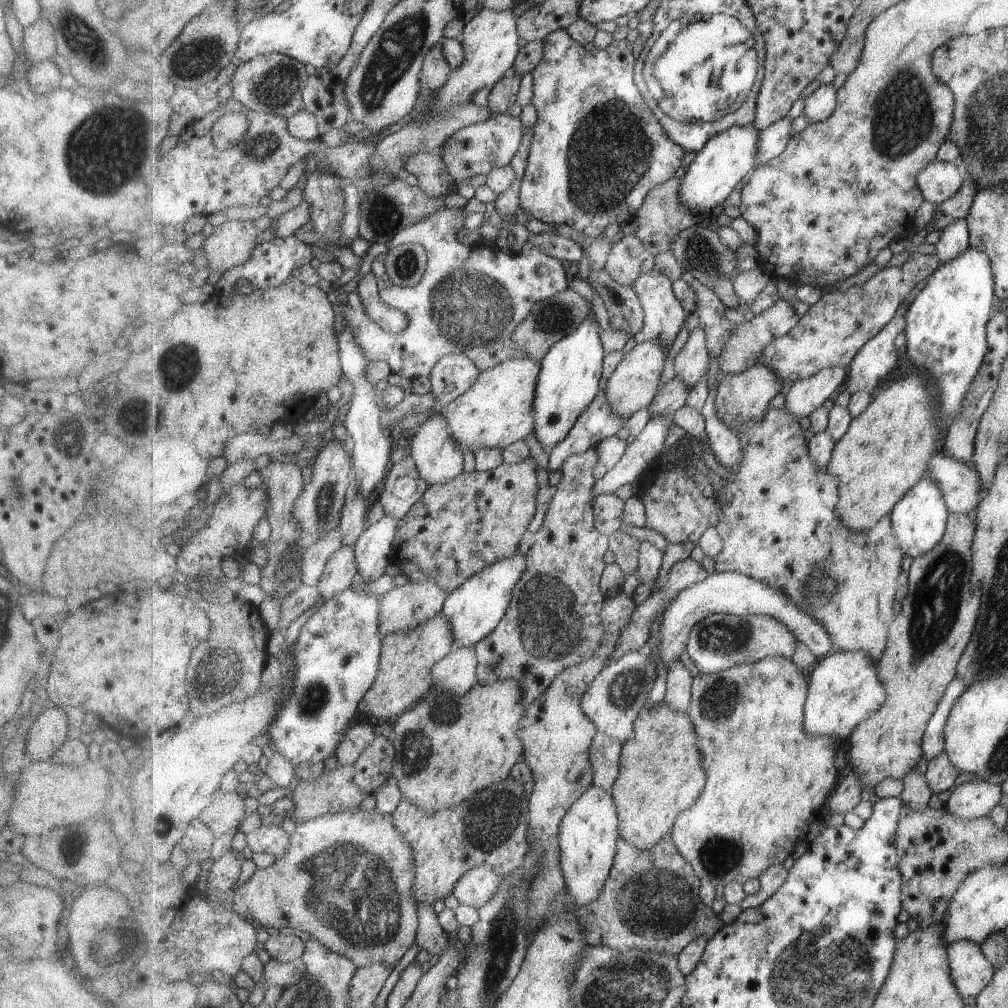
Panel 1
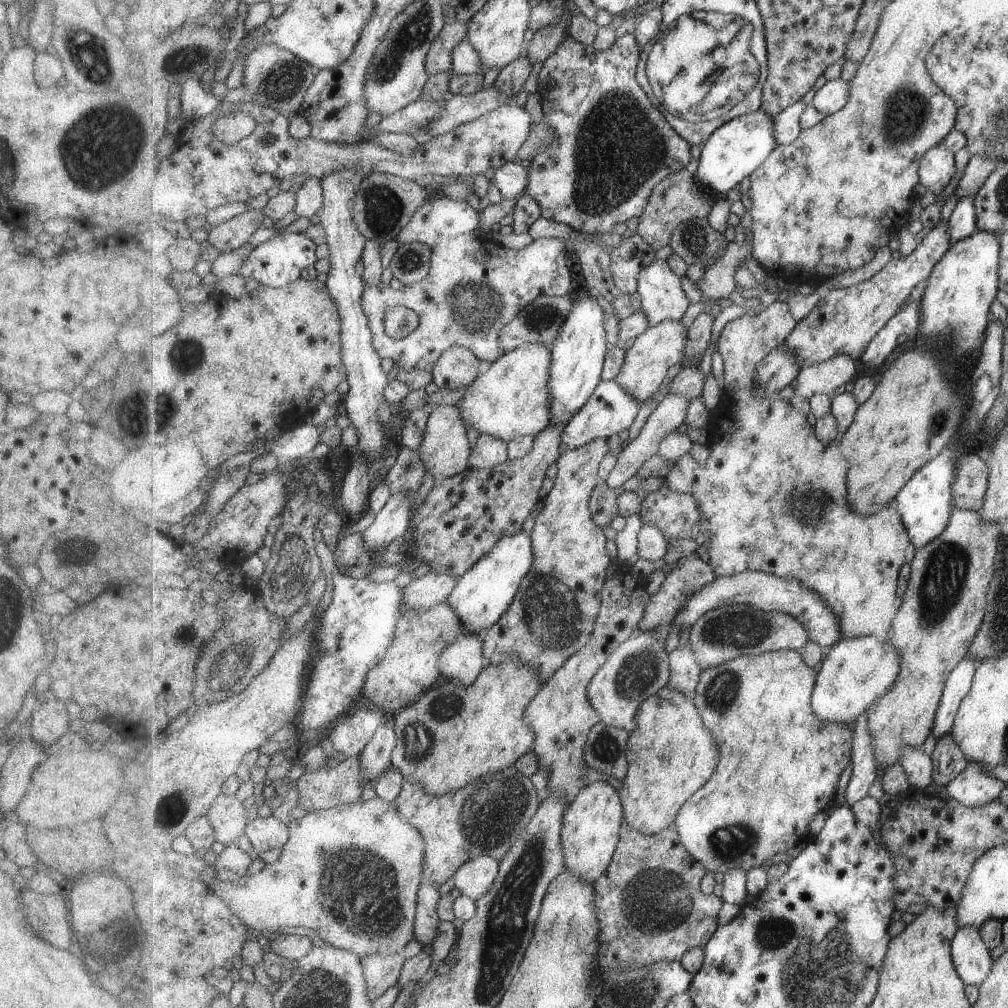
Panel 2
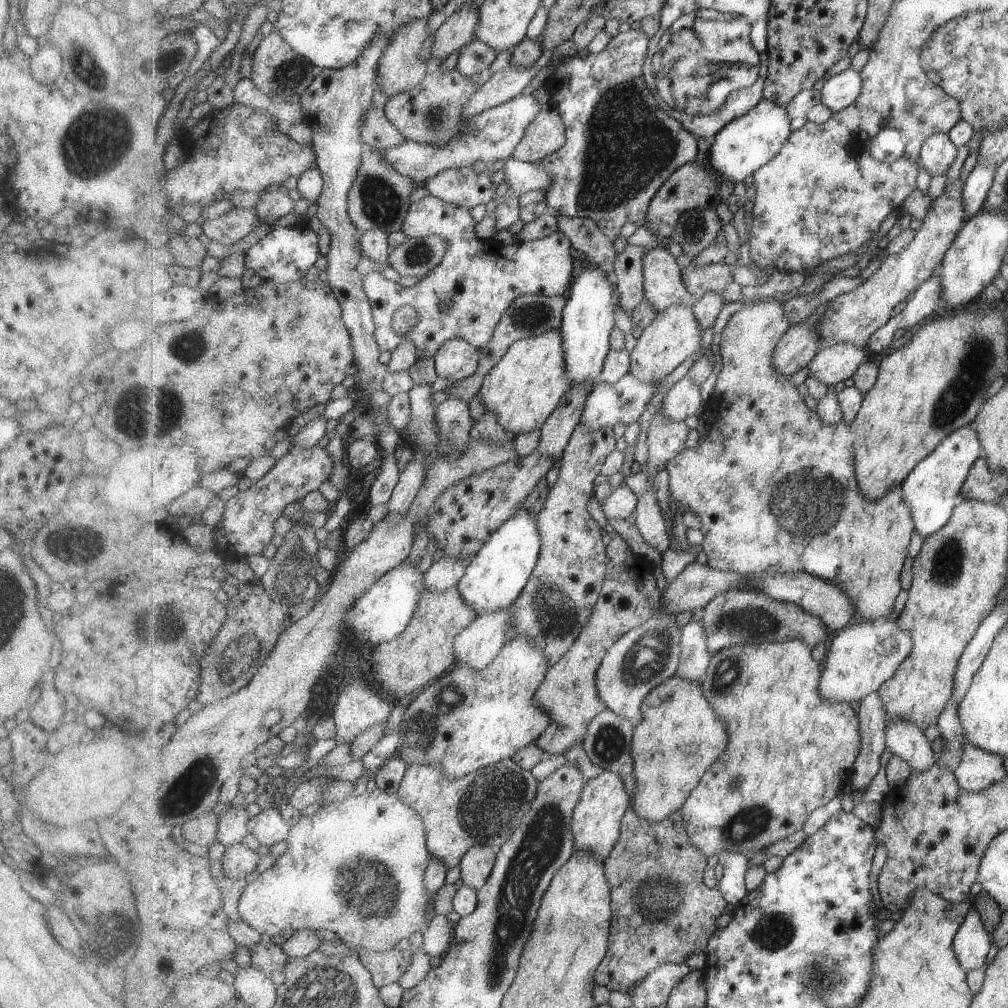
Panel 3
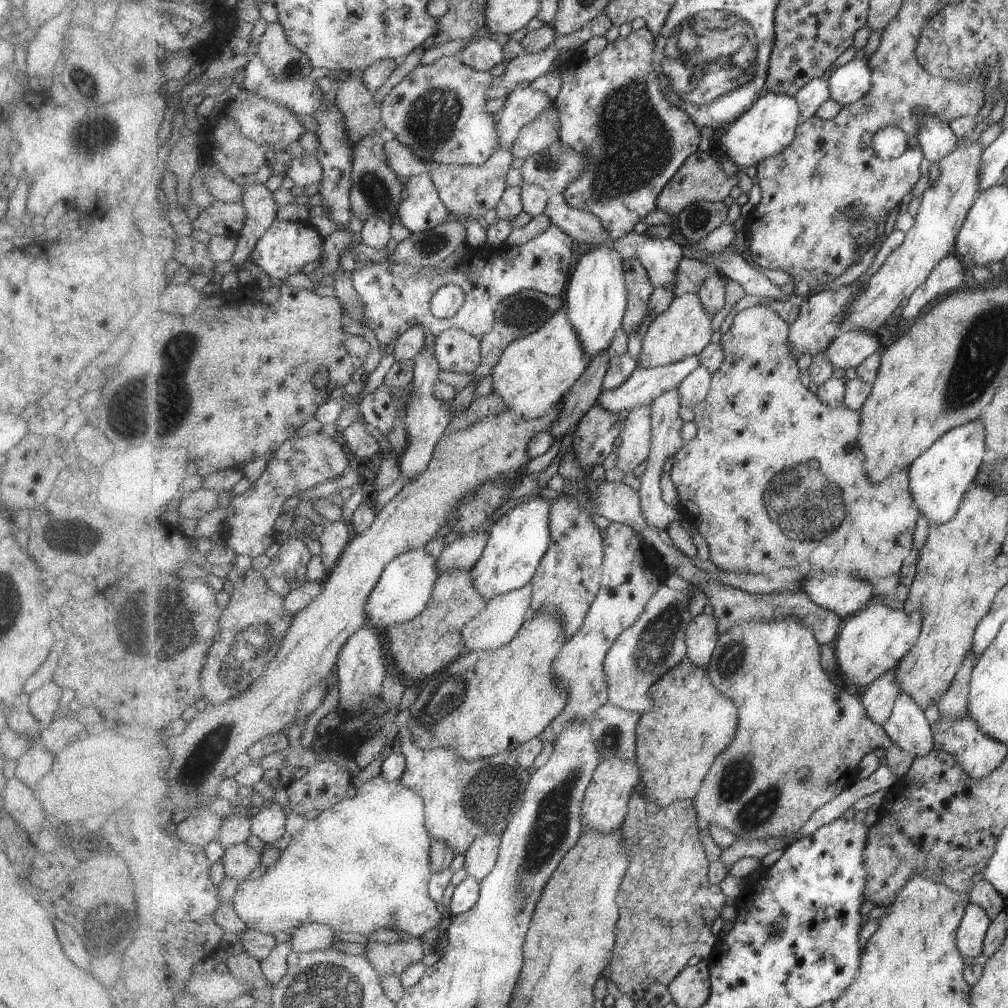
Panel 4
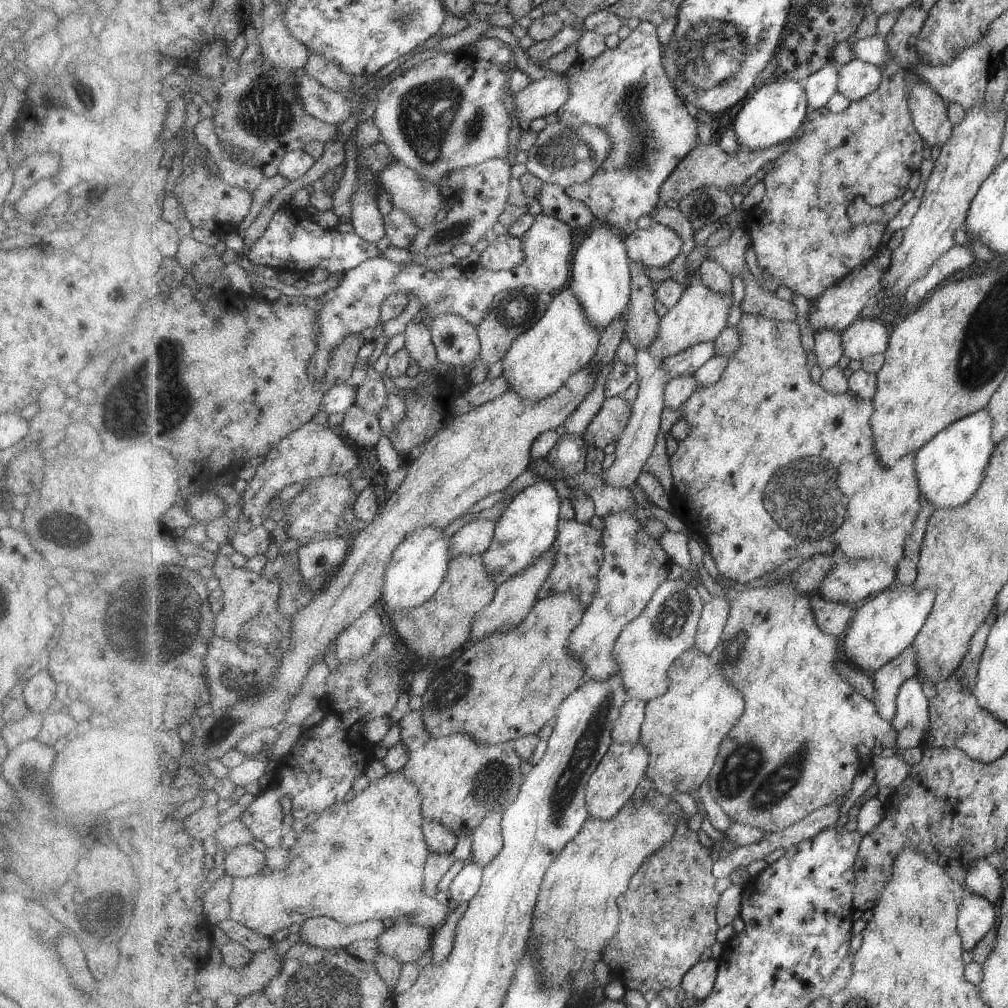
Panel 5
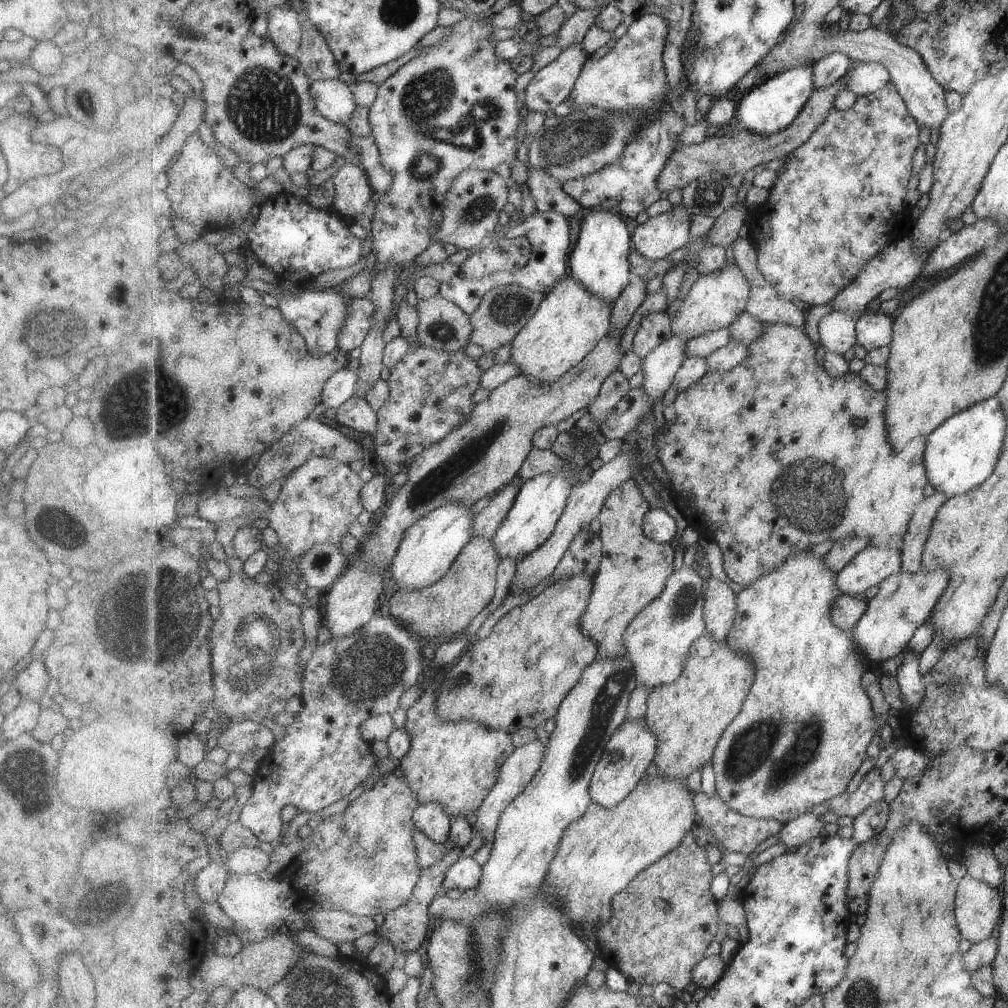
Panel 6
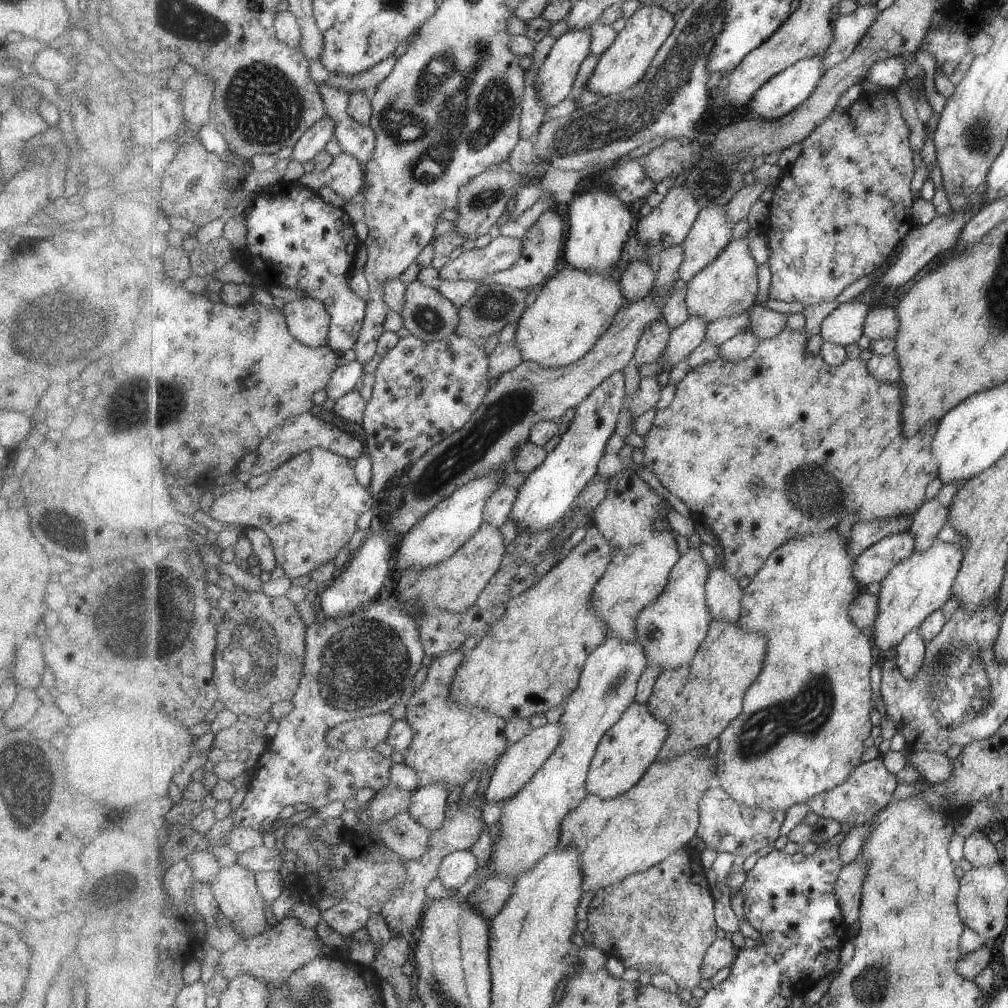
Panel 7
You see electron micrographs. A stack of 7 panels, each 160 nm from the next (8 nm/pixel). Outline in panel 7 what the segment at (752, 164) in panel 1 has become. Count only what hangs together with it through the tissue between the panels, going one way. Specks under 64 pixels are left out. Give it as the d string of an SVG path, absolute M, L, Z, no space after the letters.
M811 56L811 58L799 60L790 68L773 76L773 79L769 80L769 83L766 83L757 92L749 106L753 112L753 117L765 118L765 120L780 120L783 116L788 116L795 108L800 108L801 104L804 104L813 95L813 92L816 92L825 72L824 58Z

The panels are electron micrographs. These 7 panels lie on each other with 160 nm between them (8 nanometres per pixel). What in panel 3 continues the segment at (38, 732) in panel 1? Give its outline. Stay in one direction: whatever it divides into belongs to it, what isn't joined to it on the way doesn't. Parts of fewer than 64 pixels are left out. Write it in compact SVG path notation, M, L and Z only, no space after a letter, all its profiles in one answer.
M43 692L37 702L29 710L29 720L47 732L55 730L61 722L63 710L63 696L57 692Z

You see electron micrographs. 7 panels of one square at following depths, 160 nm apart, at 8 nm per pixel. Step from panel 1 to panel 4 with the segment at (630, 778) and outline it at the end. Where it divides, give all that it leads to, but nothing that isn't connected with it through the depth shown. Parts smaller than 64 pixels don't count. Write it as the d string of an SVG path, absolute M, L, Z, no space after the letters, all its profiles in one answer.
M688 660L657 680L651 695L654 698L653 710L642 716L637 728L636 762L641 766L641 779L645 784L643 796L660 808L677 800L694 800L717 758L735 740L737 722L740 722L737 704L717 689L708 668L696 666Z

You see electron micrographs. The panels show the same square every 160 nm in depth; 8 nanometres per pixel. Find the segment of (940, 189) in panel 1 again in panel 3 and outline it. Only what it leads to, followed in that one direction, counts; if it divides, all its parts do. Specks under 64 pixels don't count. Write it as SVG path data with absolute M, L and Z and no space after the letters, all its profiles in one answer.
M948 133L934 134L923 145L919 160L921 168L931 177L945 175L957 158L957 148Z

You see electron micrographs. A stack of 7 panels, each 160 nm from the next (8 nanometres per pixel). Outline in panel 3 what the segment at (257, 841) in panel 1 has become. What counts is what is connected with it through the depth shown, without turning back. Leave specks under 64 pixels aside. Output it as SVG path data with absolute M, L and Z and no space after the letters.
M275 808L262 810L248 821L249 832L260 844L269 847L281 840L286 841L290 835L291 824L283 819L281 812Z

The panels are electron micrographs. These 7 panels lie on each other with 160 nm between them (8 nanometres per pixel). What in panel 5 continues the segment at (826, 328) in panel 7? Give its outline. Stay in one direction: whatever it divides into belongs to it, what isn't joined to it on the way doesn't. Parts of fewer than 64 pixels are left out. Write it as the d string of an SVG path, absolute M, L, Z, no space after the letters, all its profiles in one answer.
M822 329L815 334L815 348L812 355L813 362L825 372L833 368L843 358L844 344L842 333L831 329Z

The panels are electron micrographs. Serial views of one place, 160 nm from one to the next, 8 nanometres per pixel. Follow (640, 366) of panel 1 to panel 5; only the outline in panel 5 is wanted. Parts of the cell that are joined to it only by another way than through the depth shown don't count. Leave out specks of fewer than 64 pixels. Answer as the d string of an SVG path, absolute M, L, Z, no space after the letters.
M700 281L687 286L682 299L661 317L660 331L649 348L652 356L666 361L696 344L715 342L726 329L731 304L731 295L718 293Z

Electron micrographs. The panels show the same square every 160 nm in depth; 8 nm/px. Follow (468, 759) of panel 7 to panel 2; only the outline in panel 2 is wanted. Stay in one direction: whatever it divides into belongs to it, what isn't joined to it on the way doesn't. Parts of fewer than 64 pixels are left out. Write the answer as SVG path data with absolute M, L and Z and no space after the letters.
M515 765L488 774L464 789L438 797L409 779L396 798L401 818L421 831L426 840L423 883L445 884L469 860L493 846L493 858L505 858L540 807L537 790Z

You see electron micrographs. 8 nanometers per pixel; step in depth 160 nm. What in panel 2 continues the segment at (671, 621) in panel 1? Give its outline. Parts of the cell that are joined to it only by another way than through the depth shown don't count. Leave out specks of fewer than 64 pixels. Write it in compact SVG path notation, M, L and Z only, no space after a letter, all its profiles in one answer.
M745 571L733 576L717 577L710 585L687 599L671 624L679 626L680 631L691 628L709 611L729 604L748 606L763 612L777 611L794 616L808 628L810 640L826 651L833 648L843 638L840 618L832 608L829 608L828 602L819 593L805 588L798 580L787 580L761 571Z

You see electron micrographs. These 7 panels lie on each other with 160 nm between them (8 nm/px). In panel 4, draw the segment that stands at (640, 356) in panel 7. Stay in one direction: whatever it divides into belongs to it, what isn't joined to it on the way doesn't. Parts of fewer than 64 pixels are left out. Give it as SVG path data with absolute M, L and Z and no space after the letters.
M624 259L625 278L628 281L629 306L625 314L623 331L627 334L637 332L652 311L649 305L653 292L656 291L649 277L648 270L637 259Z

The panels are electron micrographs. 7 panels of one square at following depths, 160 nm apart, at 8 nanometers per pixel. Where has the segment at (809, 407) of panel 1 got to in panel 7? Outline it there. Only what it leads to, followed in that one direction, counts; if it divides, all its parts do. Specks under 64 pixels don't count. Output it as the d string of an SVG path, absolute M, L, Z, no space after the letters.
M873 308L865 320L864 332L870 340L896 338L900 332L900 314L896 308Z

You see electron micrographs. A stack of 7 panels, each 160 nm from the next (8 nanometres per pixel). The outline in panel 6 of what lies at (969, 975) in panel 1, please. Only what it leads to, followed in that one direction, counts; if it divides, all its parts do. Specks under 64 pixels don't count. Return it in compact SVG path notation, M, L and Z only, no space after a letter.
M965 876L956 894L956 919L963 938L972 943L988 939L1004 914L1003 891Z

